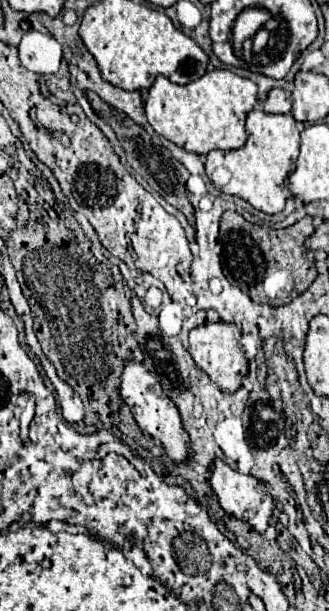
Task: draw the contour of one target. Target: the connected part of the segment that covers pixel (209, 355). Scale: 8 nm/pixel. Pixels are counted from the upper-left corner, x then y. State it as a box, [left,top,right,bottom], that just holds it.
[190,323,248,393]

